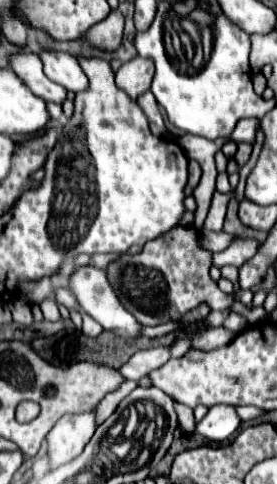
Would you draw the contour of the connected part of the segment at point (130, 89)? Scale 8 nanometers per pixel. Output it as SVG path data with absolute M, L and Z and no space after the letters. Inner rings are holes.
M135 57L121 65L121 69L115 73L115 83L131 97L137 99L151 87L151 77L153 77L153 61Z

